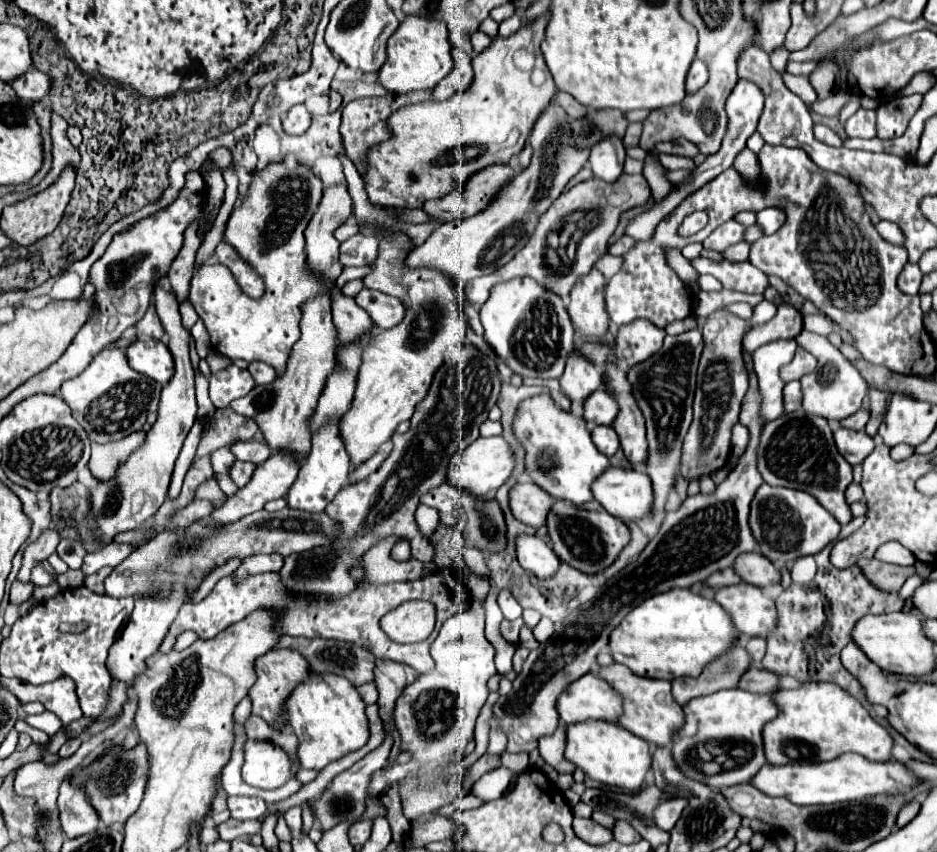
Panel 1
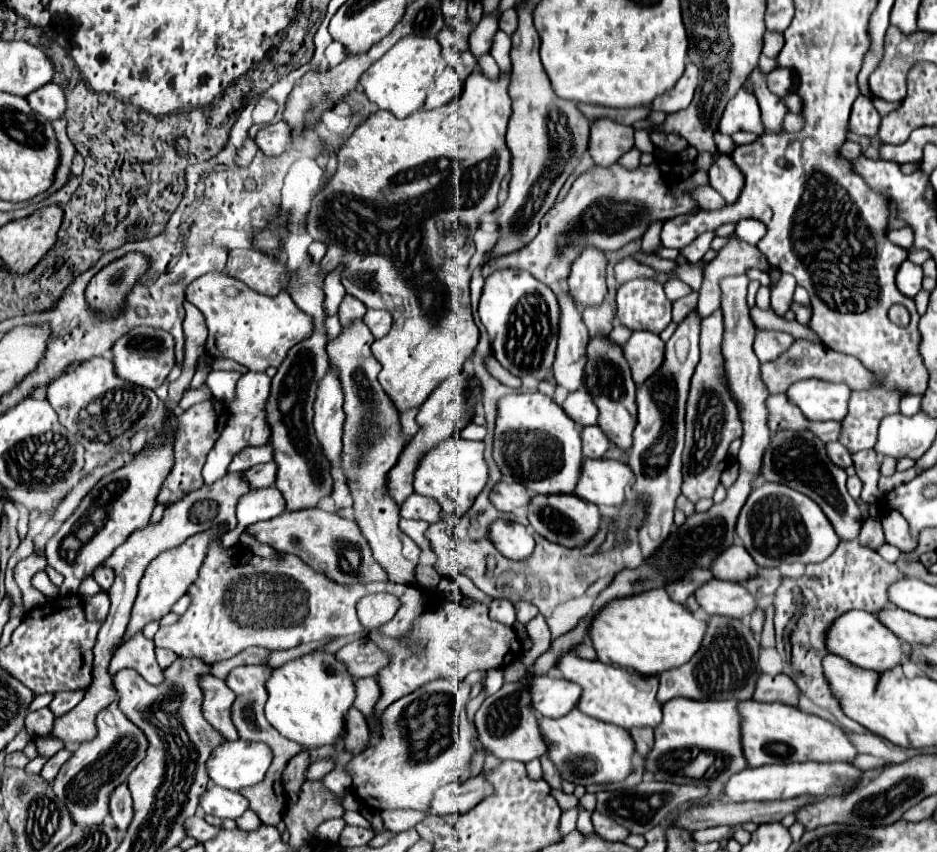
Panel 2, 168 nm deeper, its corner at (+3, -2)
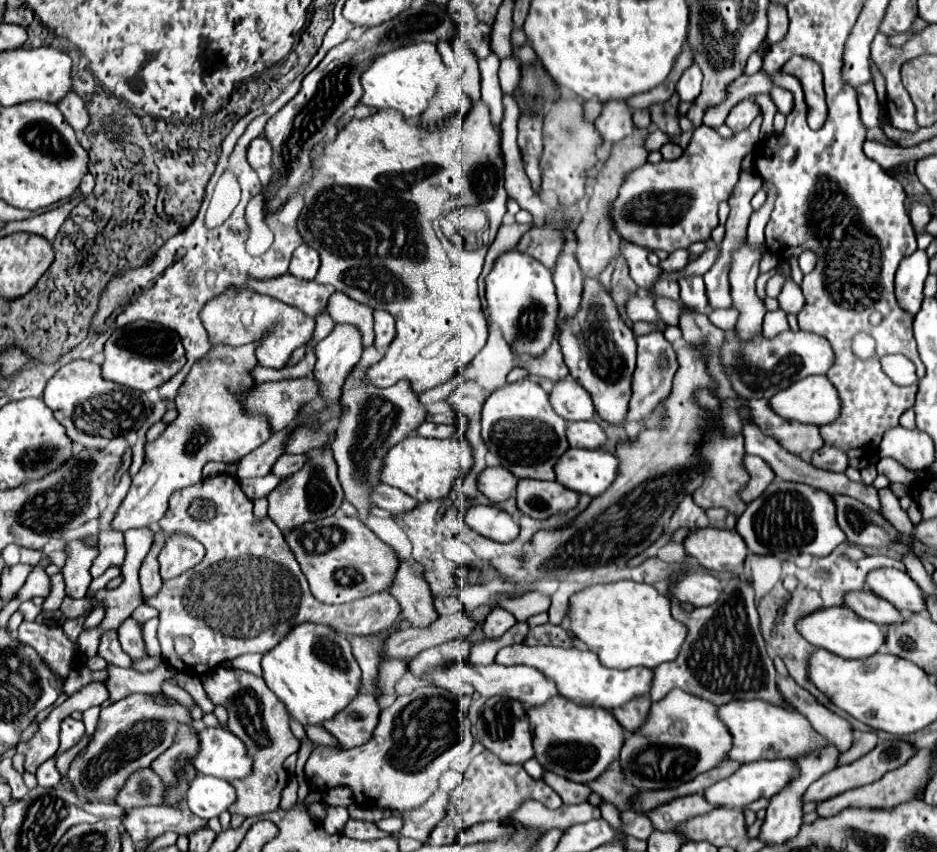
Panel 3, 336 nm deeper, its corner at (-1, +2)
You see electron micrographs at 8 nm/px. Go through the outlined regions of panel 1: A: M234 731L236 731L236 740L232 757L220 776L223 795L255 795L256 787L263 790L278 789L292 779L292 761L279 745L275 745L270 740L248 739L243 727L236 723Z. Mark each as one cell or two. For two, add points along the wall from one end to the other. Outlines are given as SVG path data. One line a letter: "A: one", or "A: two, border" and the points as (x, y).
A: two, border (247, 738), (242, 744), (243, 761), (239, 768), (239, 775), (248, 784), (255, 787)

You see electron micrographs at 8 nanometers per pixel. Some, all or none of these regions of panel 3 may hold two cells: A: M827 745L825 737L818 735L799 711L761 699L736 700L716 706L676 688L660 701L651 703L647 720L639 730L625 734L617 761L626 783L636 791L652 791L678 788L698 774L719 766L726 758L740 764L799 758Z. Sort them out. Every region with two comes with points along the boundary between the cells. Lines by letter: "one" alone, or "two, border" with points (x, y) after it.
A: two, border (717, 706), (716, 715), (731, 736), (731, 747), (726, 753), (727, 757)

